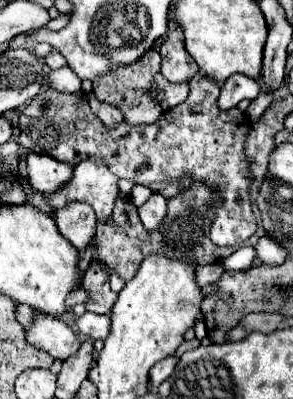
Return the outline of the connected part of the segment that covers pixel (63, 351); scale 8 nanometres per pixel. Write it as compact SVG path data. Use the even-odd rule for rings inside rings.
M37 314L33 326L27 330L27 340L35 348L51 354L55 360L67 360L73 352L79 350L79 336L71 326L53 316Z

